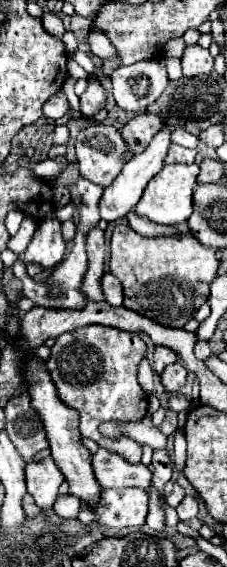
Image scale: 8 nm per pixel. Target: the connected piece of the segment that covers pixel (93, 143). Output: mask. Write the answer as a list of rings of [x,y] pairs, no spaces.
[[[92,124],[76,138],[80,174],[100,186],[108,186],[124,166],[124,140],[114,126]]]

